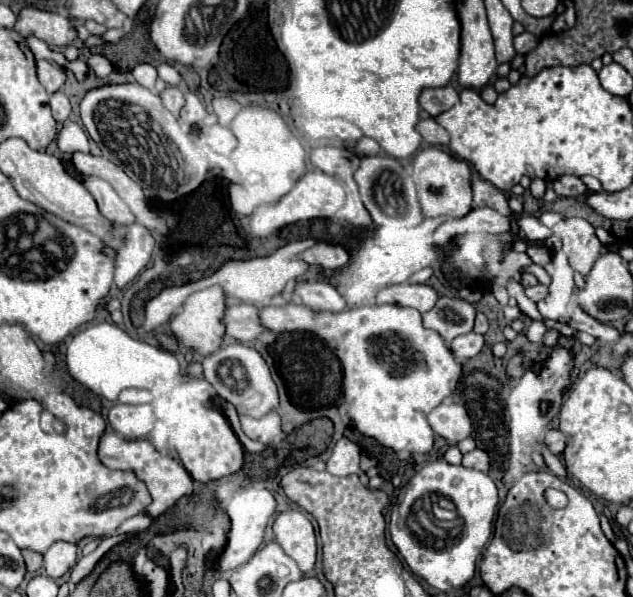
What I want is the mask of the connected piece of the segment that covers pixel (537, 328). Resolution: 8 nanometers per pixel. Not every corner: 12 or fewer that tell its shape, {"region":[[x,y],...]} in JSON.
{"region":[[533,321],[526,336],[529,341],[538,343],[547,331],[541,321]]}

